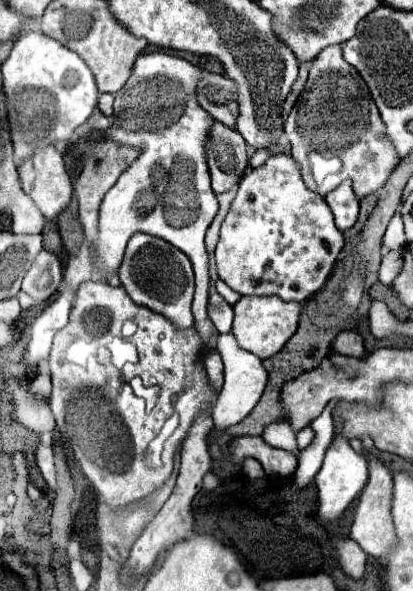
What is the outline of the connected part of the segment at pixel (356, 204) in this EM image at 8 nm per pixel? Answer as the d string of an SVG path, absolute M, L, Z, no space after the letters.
M342 182L336 190L326 194L324 200L328 202L336 218L336 226L342 232L354 226L354 222L358 220L358 212L360 212L360 200L352 190L352 182Z

